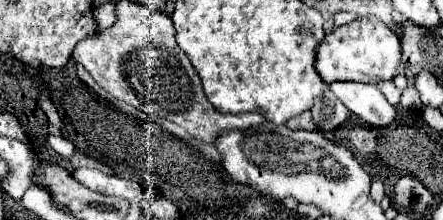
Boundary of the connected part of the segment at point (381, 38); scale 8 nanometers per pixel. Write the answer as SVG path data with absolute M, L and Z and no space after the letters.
M359 17L347 25L337 27L333 33L325 35L315 55L315 69L323 81L357 81L357 83L379 83L391 81L397 75L401 61L399 37L377 17Z

